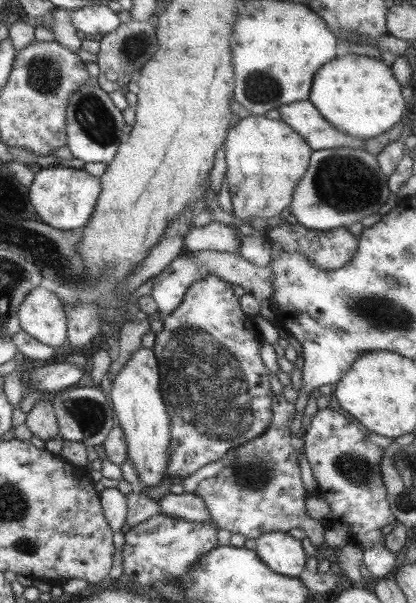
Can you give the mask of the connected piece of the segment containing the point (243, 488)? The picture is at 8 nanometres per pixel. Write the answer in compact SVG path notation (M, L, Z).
M272 395L271 418L267 430L259 437L251 439L247 443L233 450L231 463L225 462L223 468L212 478L207 478L197 483L194 495L198 496L209 511L209 517L218 529L226 529L231 533L239 533L246 539L257 539L259 536L269 532L287 532L289 529L301 529L310 543L317 549L318 555L326 547L323 533L325 527L316 519L311 519L305 514L305 499L309 494L299 478L299 453L304 452L304 438L298 434L293 435L288 426L295 414L295 406L285 400L283 395Z

